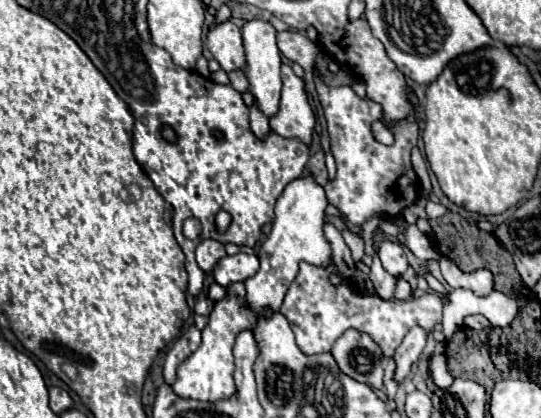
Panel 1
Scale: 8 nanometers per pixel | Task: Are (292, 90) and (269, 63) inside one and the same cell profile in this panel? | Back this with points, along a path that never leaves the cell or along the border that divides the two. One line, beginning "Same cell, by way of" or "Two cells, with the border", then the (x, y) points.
Two cells, with the border (269, 119), (276, 116), (276, 114), (278, 114), (279, 112), (280, 98), (283, 86), (281, 81), (281, 65), (283, 64)

